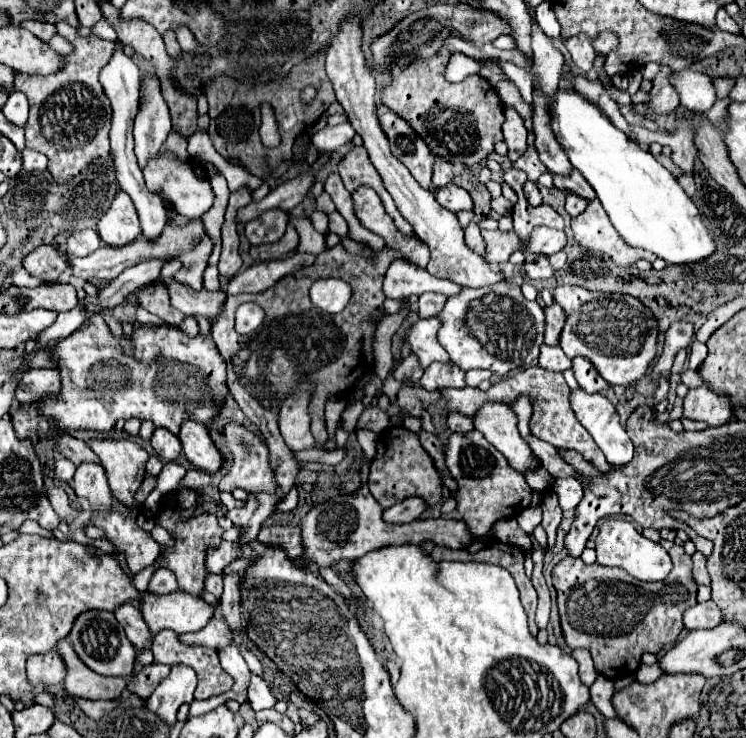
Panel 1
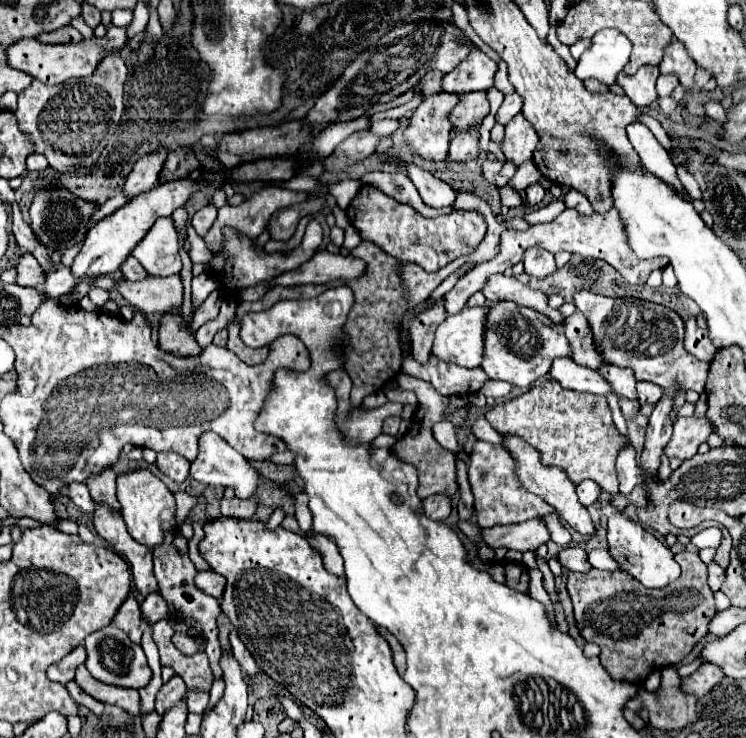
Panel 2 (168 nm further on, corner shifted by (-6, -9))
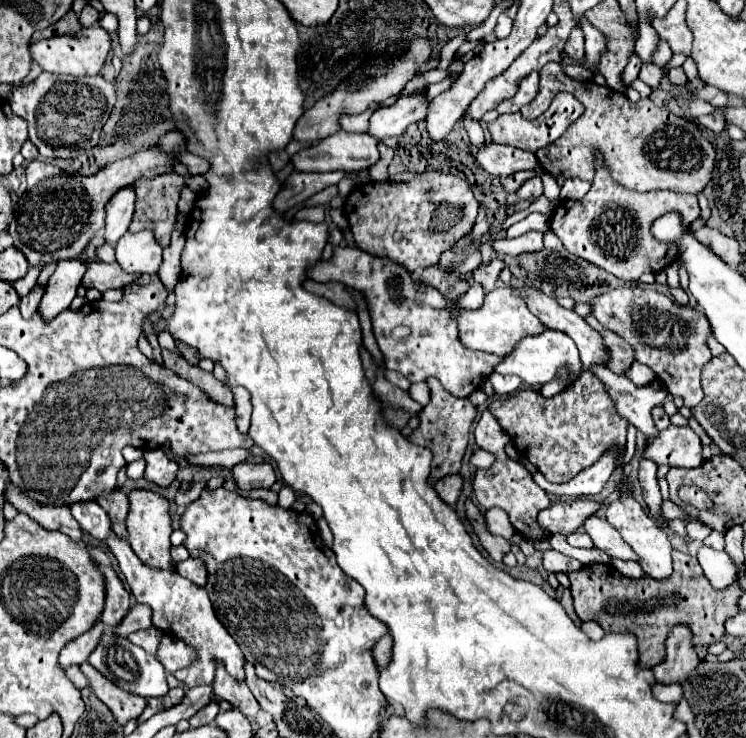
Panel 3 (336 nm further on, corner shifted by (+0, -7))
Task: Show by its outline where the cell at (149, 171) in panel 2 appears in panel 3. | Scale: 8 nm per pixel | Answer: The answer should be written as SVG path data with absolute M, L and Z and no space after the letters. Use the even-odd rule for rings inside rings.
M129 184L129 188L121 188L121 192L113 194L109 204L105 206L105 240L117 242L131 224L133 212L135 212L135 186Z

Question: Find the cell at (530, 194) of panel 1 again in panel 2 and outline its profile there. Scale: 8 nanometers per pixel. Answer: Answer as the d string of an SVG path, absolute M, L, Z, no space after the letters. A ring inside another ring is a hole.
M535 182L535 184L531 184L531 186L527 188L527 202L529 202L531 206L539 204L539 202L543 200L543 196L545 196L545 188L543 188L539 182Z

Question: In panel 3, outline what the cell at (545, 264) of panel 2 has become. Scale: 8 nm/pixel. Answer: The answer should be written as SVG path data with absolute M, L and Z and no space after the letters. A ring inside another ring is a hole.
M527 232L519 238L495 238L493 240L493 252L495 254L509 254L509 256L519 256L527 252L539 252L543 250L543 232Z

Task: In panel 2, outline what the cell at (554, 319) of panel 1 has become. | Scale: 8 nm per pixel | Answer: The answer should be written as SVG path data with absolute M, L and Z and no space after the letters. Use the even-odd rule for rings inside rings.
M575 312L565 320L565 334L573 348L573 360L581 366L587 366L591 370L597 370L599 366L605 366L603 358L599 358L599 350L595 350L595 342L591 338L591 328L587 318L583 314Z

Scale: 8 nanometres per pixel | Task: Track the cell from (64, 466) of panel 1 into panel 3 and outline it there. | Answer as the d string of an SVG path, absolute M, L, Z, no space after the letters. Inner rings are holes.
M93 500L87 502L75 502L71 506L71 514L73 518L81 524L81 528L85 532L89 532L93 538L97 540L105 540L105 536L109 536L111 532L111 522L109 516L103 508L99 508Z

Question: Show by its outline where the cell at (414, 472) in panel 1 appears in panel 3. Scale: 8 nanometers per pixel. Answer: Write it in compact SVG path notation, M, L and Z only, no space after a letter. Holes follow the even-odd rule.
M427 378L425 382L429 386L431 400L421 410L421 414L419 414L419 426L407 436L407 440L413 442L413 444L417 444L417 446L429 448L433 452L433 464L431 464L429 484L435 484L443 476L459 474L461 458L465 454L467 440L469 440L469 426L475 420L477 410L469 402L469 398L457 398L457 396L451 396L449 392L445 392L435 378Z

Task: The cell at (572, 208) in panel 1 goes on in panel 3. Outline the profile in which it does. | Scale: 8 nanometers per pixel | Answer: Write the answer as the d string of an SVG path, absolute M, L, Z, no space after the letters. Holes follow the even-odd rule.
M569 178L569 180L563 182L559 198L561 200L581 200L587 194L589 188L591 188L591 182L577 180L577 178Z

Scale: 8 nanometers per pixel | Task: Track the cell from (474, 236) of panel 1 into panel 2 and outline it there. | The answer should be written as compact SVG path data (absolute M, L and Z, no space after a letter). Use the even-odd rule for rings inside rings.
M363 184L351 200L347 216L363 240L371 240L399 262L415 262L427 272L437 272L447 262L469 254L487 230L483 216L475 210L455 210L447 216L425 218L409 204L401 204L369 184Z

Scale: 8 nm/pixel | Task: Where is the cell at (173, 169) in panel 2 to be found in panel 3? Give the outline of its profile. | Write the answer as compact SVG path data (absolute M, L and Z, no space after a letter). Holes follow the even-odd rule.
M167 172L153 180L137 180L137 204L129 232L149 228L163 248L169 246L177 222L177 200L183 186L185 178L177 172Z

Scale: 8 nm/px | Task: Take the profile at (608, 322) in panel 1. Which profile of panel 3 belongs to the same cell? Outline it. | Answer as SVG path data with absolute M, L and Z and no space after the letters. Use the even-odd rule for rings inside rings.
M639 286L617 288L593 296L589 304L591 314L601 322L601 326L627 340L633 348L635 360L649 366L671 396L681 396L689 408L695 408L703 400L699 374L703 364L711 360L711 352L705 342L711 328L703 312L689 306L677 306L669 296Z

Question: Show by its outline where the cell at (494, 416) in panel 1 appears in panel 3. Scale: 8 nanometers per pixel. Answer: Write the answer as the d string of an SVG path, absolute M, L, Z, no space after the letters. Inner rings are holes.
M589 516L585 522L583 522L583 528L585 528L585 534L591 536L593 544L603 550L605 554L609 554L611 558L621 558L621 560L637 560L637 556L633 556L631 548L621 540L621 536L617 534L615 528L611 528L609 522L601 520L601 518L595 518L595 516Z

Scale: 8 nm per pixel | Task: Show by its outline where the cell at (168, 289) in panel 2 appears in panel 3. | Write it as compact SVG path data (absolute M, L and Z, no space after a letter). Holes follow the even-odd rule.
M89 260L89 268L83 276L83 286L105 292L109 288L125 288L139 278L141 278L139 272L125 272L123 268L119 268L117 262L105 264L105 262Z

